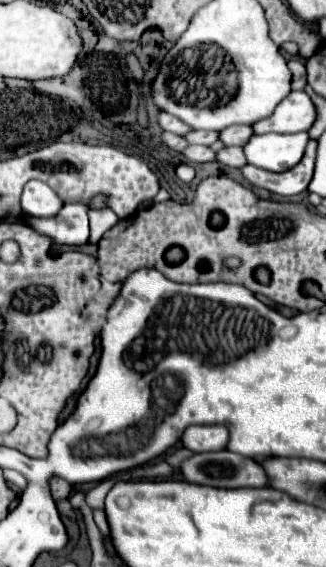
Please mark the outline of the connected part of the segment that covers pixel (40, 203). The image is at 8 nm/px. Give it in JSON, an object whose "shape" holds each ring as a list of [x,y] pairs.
{"shape":[[[30,181],[22,193],[22,209],[32,217],[54,217],[62,209],[64,201],[42,181]]]}

